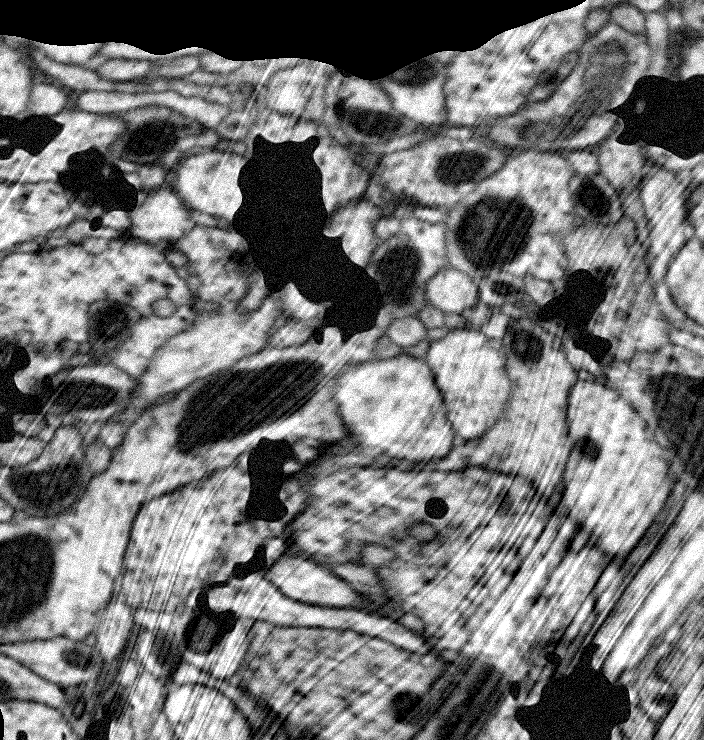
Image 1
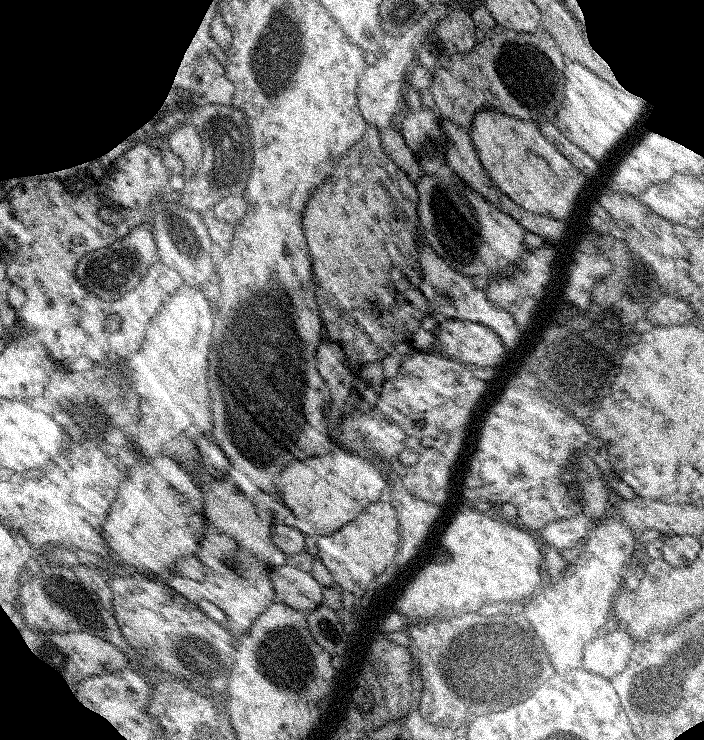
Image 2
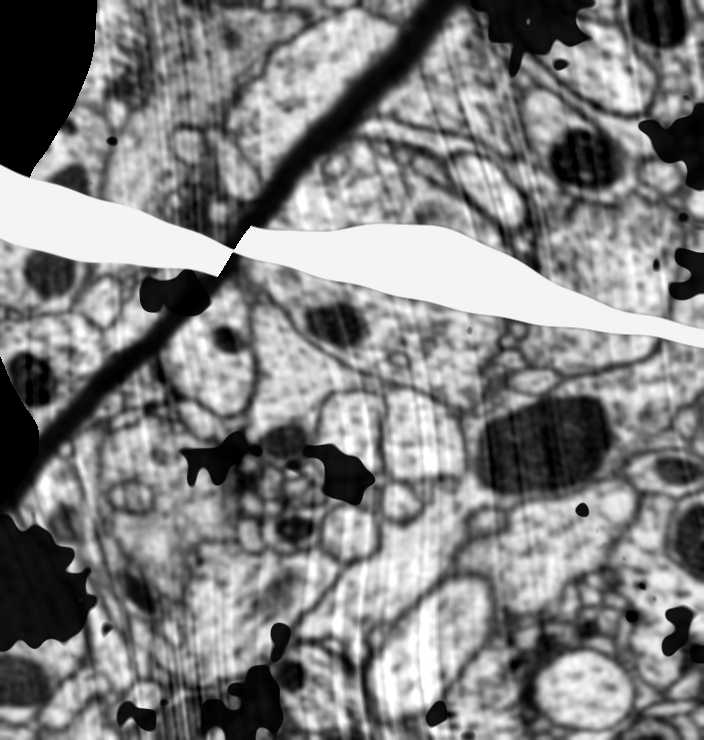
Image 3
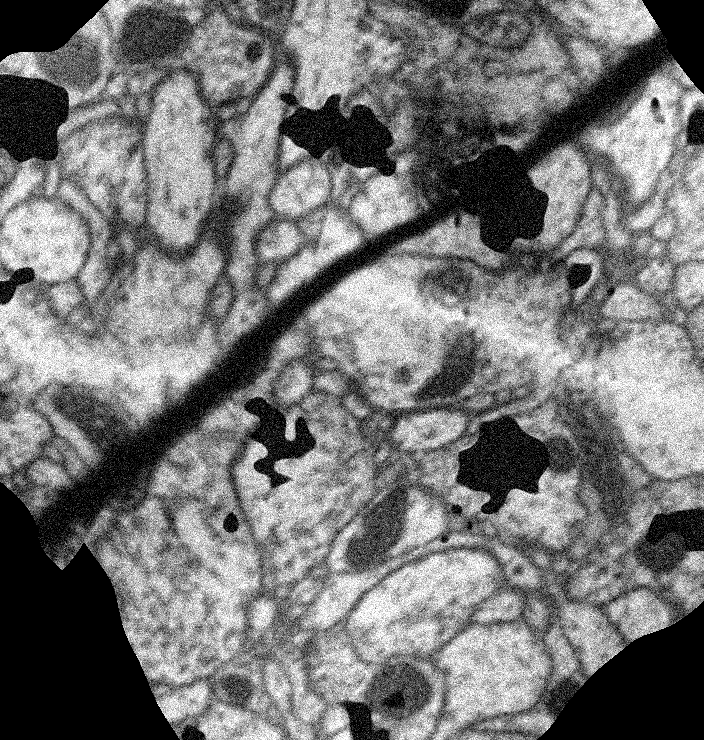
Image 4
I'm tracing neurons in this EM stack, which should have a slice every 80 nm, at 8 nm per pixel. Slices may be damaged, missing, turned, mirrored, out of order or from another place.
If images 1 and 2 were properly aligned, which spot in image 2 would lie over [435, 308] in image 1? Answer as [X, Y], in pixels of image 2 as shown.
[298, 569]

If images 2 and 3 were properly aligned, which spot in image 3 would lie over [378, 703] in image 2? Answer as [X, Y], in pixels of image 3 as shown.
[119, 474]

